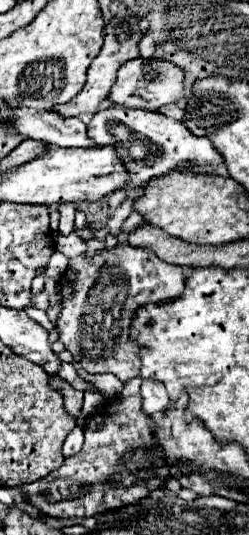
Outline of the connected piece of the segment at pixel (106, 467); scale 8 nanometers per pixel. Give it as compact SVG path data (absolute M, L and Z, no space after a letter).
M140 396L116 398L102 404L96 412L104 412L108 420L104 426L98 424L98 428L84 428L86 442L76 456L66 458L54 474L40 478L40 482L16 486L16 490L26 496L26 502L42 516L88 518L136 502L148 496L150 488L144 482L152 478L152 470L164 466L162 448L152 436L154 422L142 412Z

